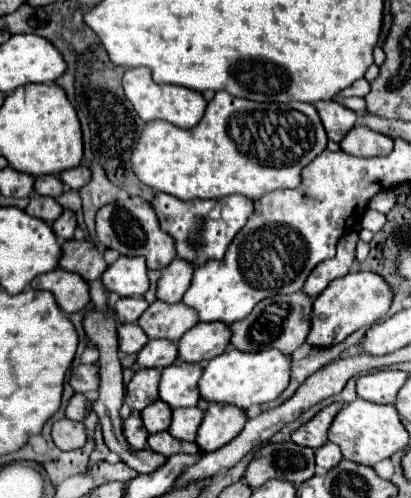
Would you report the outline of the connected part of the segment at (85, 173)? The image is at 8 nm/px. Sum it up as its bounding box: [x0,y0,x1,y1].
[60,165,90,191]

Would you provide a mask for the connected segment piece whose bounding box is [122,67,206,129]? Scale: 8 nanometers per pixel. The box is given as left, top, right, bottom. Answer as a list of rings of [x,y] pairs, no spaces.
[[[144,67],[126,69],[126,73],[122,77],[122,87],[124,87],[128,101],[134,105],[136,113],[146,123],[154,121],[154,119],[164,119],[176,127],[190,129],[202,119],[202,115],[206,111],[206,99],[202,97],[202,93],[192,91],[188,87],[180,87],[180,85],[156,85],[152,81],[150,69],[144,69]]]

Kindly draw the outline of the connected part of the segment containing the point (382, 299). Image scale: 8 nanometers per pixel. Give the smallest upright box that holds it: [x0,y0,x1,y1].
[306,271,392,347]

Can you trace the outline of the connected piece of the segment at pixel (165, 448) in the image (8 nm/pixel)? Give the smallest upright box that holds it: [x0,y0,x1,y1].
[148,433,198,457]

